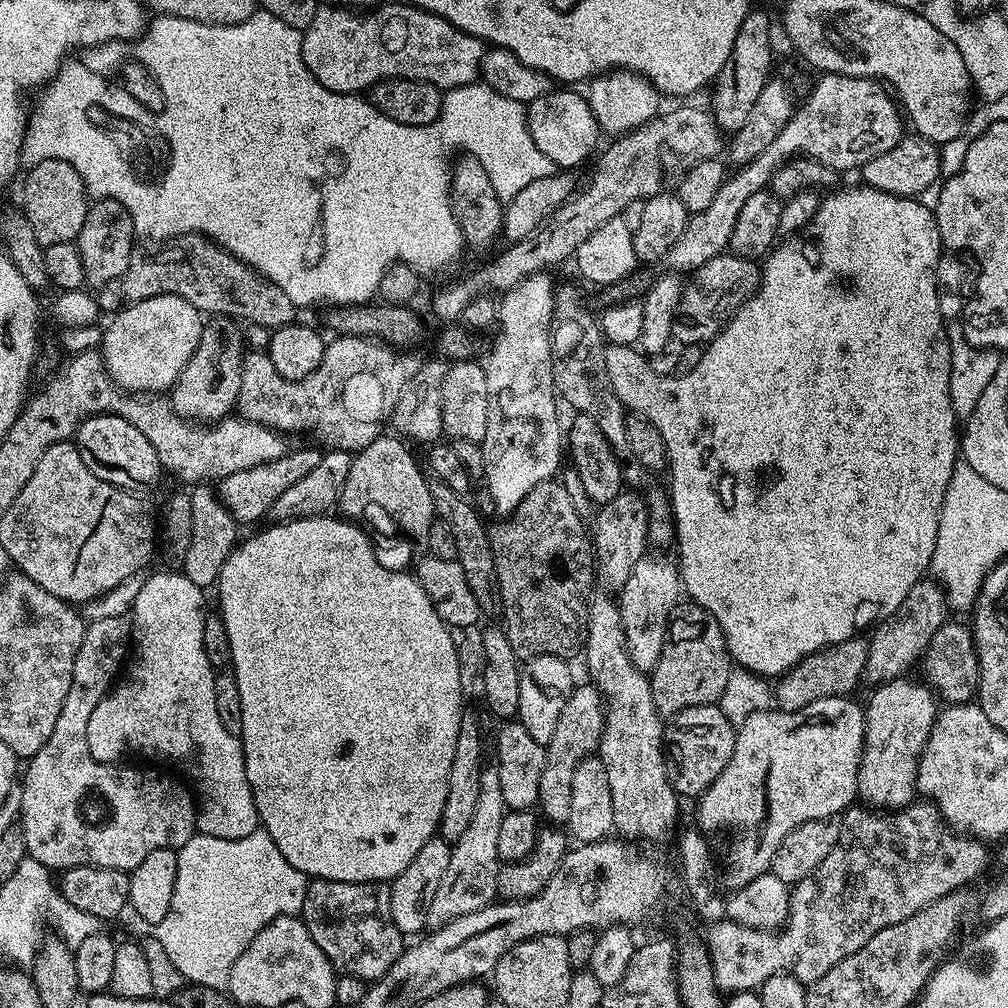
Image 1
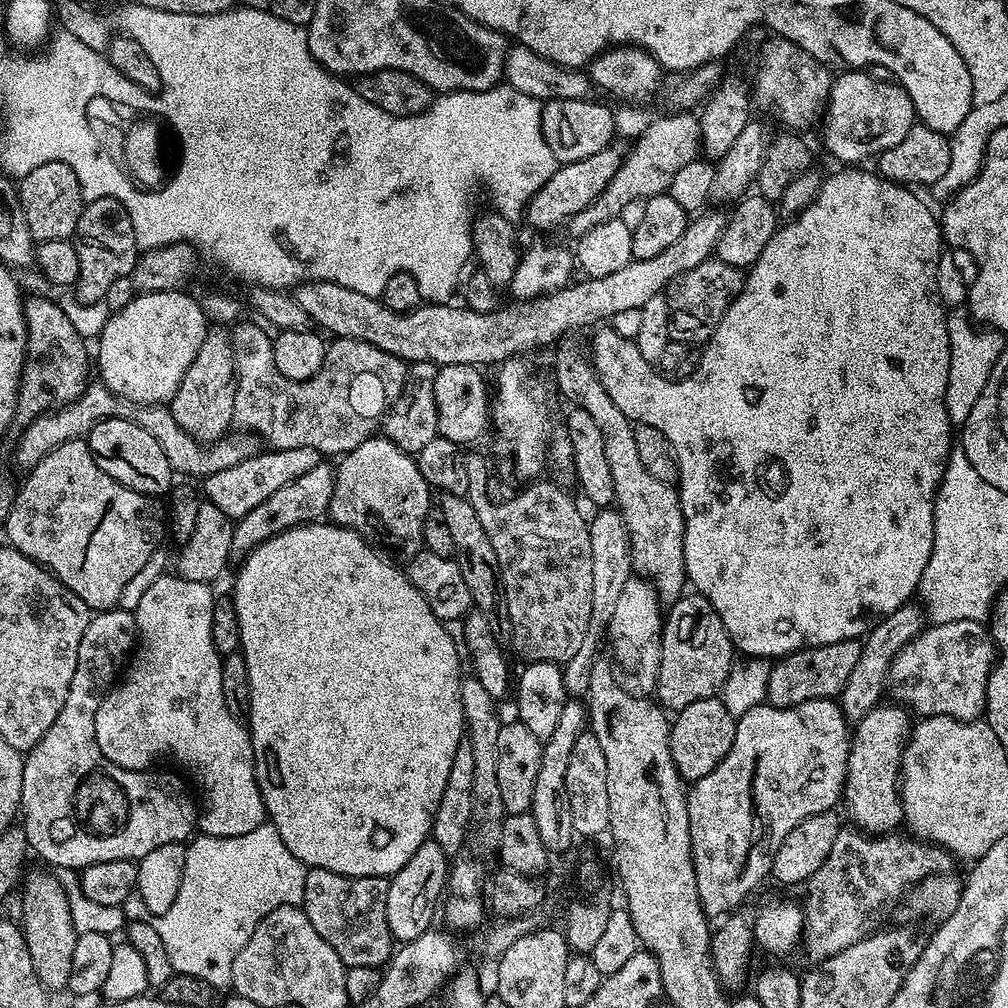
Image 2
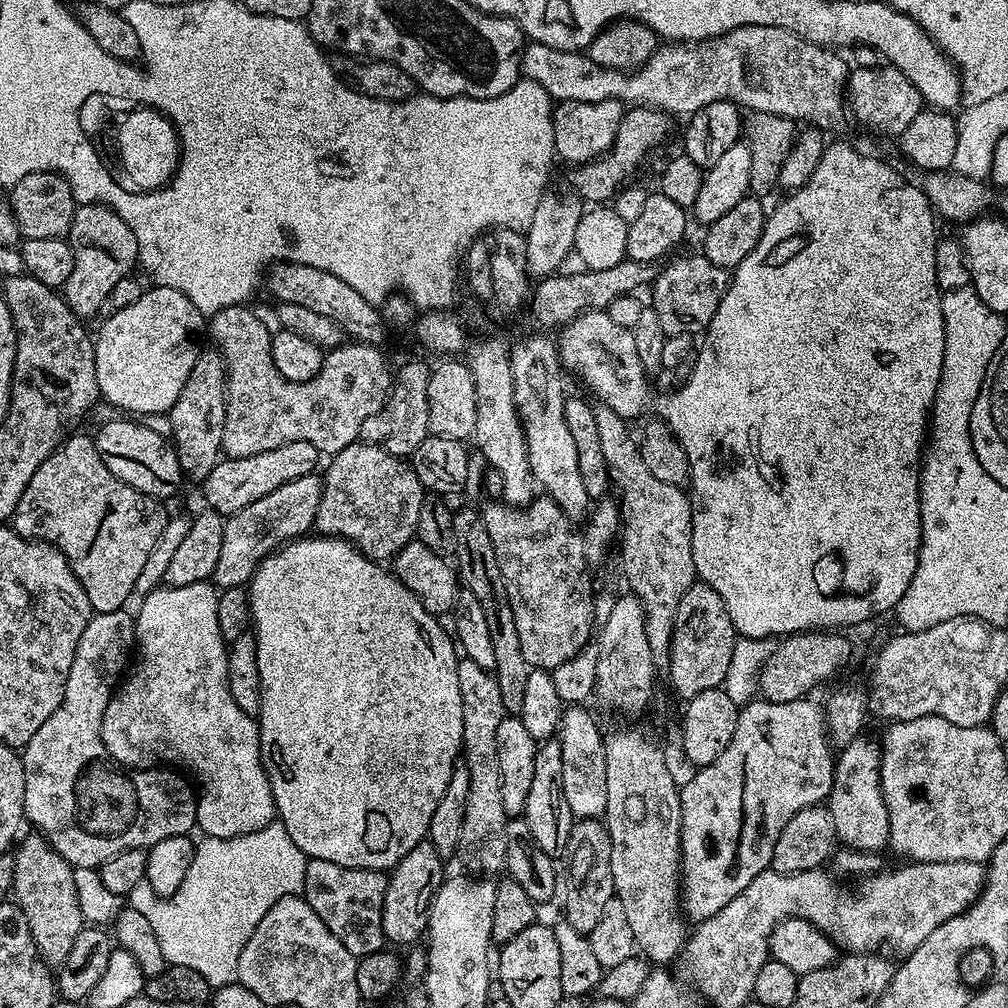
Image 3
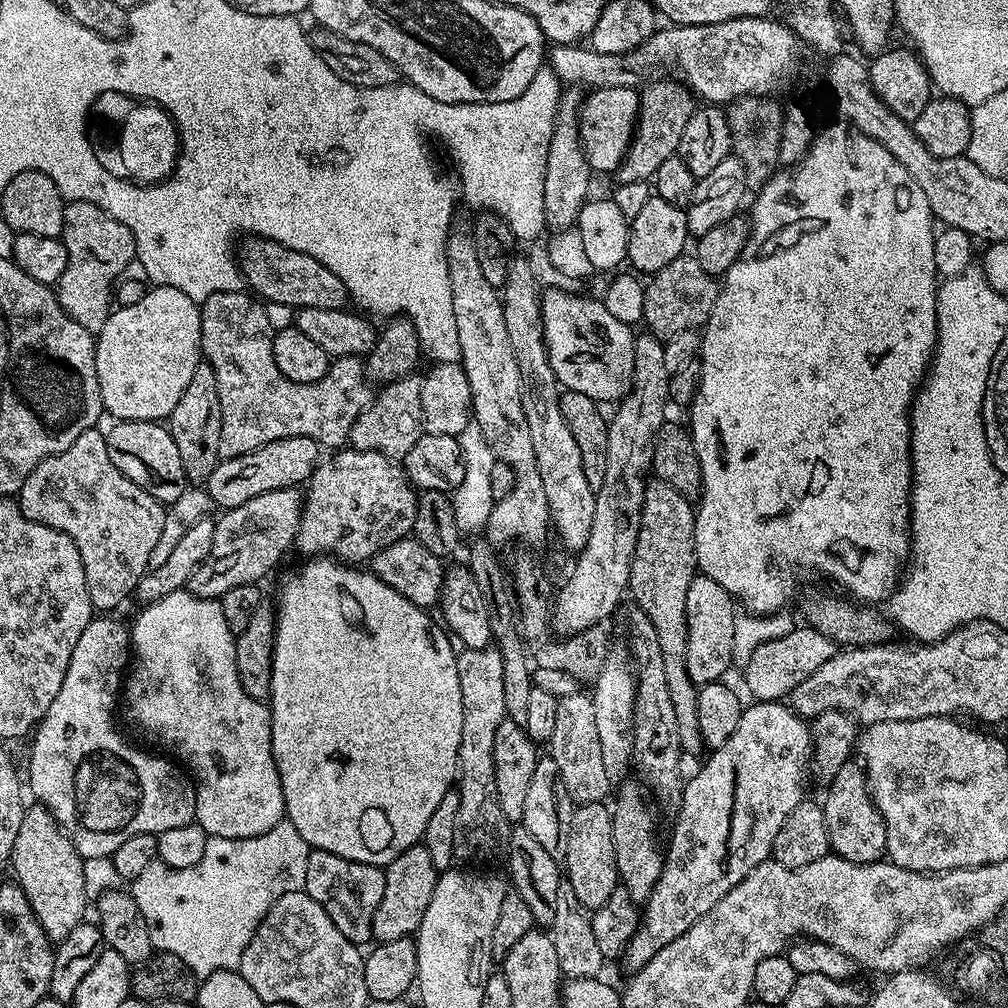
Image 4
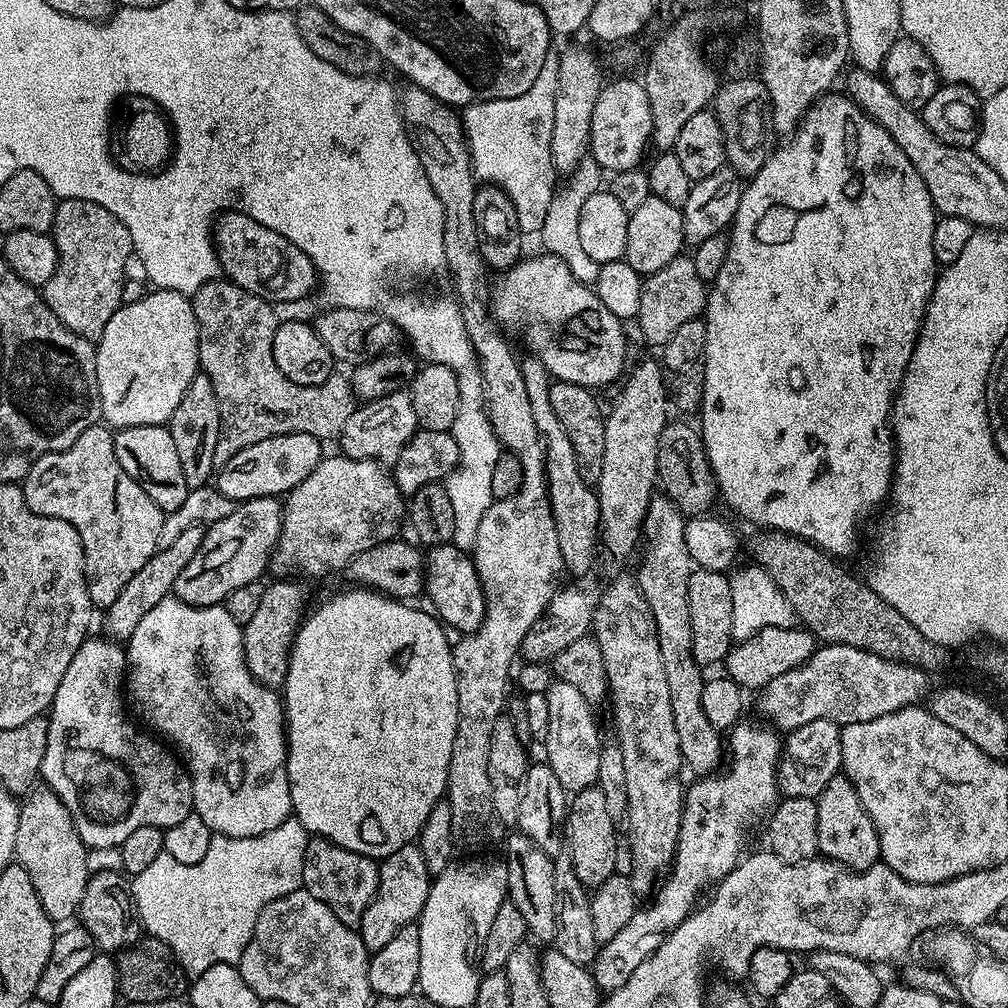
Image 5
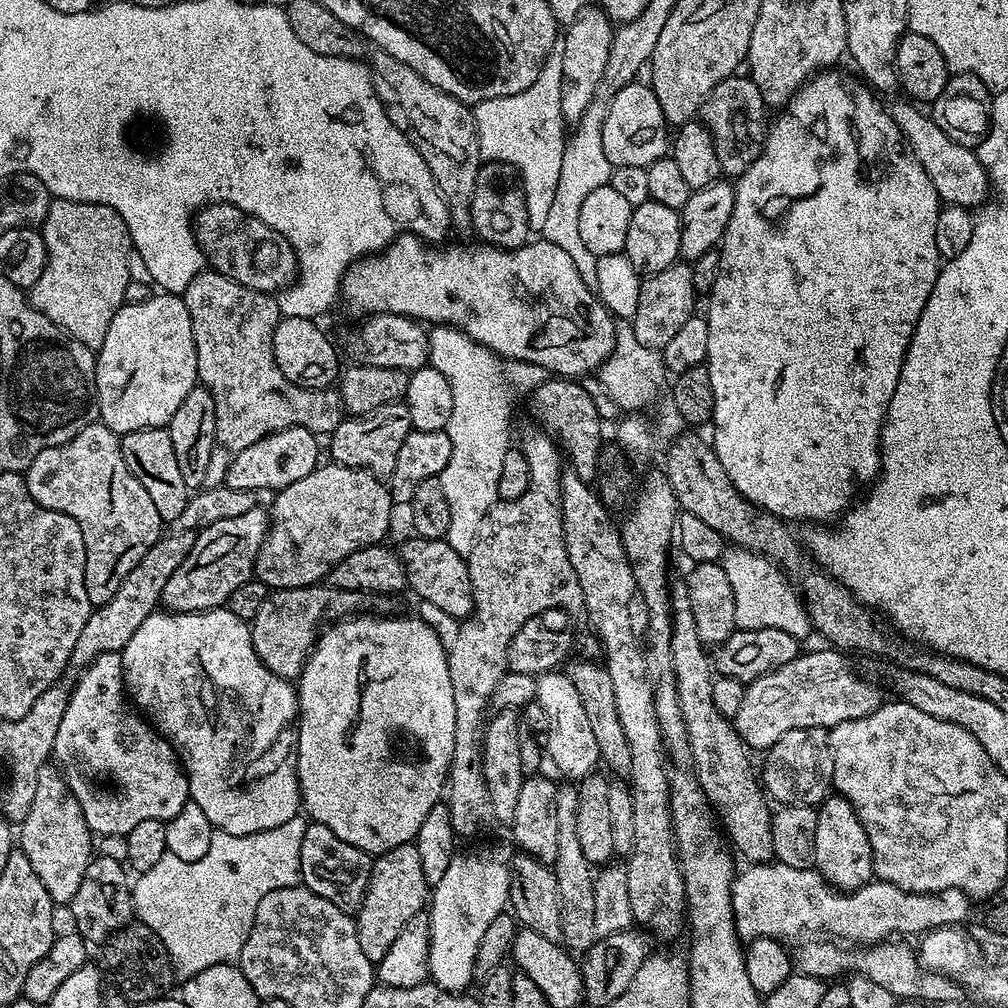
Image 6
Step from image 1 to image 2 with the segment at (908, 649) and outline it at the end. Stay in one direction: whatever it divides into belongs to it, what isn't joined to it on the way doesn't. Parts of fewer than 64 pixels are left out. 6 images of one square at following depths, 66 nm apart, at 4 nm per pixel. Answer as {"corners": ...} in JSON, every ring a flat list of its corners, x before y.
{"corners":[[909,602,903,604,898,610,894,610,889,616,883,616,868,629,860,645,858,662,854,665,850,678,846,678,846,686,838,697,845,720,849,722,860,720,869,710,881,703,883,696,880,695,883,692,885,695,888,672,892,669,893,658,896,657,900,648,904,648,909,640,913,640,919,632,924,631,925,627,925,613,915,603]]}

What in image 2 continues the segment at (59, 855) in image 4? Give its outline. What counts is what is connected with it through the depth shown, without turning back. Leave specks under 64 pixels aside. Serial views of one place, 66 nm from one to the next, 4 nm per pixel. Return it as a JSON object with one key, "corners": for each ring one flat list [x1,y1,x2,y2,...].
{"corners":[[36,872,32,877,30,876,22,884,22,889,24,888,24,913,18,917,18,920,22,925,24,941,30,950,30,962,34,966,34,974,38,974,44,989,55,994,59,988,61,990,67,989,70,978,70,961,74,959,74,946,78,933,76,927,72,925,72,906,69,893,64,893,63,886,48,872]]}

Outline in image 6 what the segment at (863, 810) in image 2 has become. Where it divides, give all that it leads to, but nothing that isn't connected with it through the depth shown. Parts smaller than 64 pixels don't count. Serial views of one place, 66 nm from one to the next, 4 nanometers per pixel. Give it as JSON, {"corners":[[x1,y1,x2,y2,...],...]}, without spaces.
{"corners":[[829,794,816,808,816,825,814,826,814,854,812,855,814,867,817,872,824,875,824,879,841,892,853,892,854,890,873,883,874,858,870,850,870,838,854,810,854,806,845,796]]}

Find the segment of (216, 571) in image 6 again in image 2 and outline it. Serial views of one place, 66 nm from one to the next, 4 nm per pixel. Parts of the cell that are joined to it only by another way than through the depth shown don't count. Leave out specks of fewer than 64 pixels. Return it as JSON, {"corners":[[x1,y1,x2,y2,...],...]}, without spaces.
{"corners":[[321,462,317,468,310,470,310,474,302,474,302,478,294,478,294,482,282,486,282,490,270,494,270,498,266,498,266,502,254,506,254,510,250,510,250,514,243,516,233,527,233,553,250,553,262,542,295,528,298,524,323,521,328,516,330,498,334,494,335,485,336,473,333,465,328,462]]}

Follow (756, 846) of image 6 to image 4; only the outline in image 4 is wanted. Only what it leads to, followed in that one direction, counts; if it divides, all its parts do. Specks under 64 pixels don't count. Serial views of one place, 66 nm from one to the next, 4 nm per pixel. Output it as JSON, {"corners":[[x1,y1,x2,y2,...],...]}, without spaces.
{"corners":[[649,479,644,485,640,529,628,579,628,592,636,599,635,607,643,610,654,628,658,650,662,654,666,687,670,690,670,703,674,706,674,719,678,722,680,747,685,753,701,751,702,748,698,730,698,685,686,670,686,593,690,590,690,582,698,575,694,550,695,521,694,504,689,497,666,482]]}

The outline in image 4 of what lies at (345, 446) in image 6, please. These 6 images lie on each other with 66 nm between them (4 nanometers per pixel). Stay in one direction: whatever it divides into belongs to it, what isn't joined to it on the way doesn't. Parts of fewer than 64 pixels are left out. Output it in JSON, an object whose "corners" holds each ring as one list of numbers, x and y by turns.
{"corners":[[413,374,393,384,385,384,375,393,372,403,358,414,354,426,350,426,347,443,360,452,377,452,400,462,406,454,410,454,410,446,414,446,424,433,422,379]]}

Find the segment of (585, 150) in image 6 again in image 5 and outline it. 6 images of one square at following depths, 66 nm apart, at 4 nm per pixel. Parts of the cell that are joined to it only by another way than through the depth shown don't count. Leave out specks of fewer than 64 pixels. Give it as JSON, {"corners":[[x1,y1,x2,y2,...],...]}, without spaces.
{"corners":[[591,156,585,157,585,160,579,164,567,179,565,183,567,186,563,194,561,191,551,200,550,208,548,208,548,213,546,213,544,219,544,226,538,233,538,238,542,240,545,247,543,249,549,255,562,258,570,266,571,273,578,278,580,284,589,286,595,285,600,265,585,253,579,239,578,224,582,205,590,196,601,189,602,184,600,182,602,178,604,178,602,169,597,166,596,160]]}

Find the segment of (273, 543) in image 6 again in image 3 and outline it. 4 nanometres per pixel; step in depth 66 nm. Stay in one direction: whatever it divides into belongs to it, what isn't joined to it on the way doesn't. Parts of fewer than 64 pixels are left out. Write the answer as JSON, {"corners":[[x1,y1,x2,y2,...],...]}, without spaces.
{"corners":[[357,442,331,457,328,469,322,472,324,489,322,502,318,506,318,514,314,525,321,536,334,536,337,540,346,540,356,545,370,560,388,562,395,557,415,537,418,526,418,514,422,510,422,502,426,489,412,469,407,459,390,454,376,444]]}

